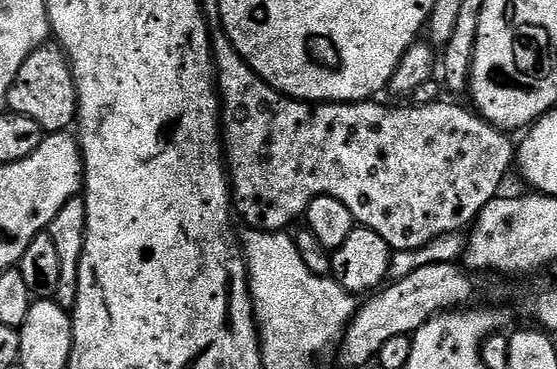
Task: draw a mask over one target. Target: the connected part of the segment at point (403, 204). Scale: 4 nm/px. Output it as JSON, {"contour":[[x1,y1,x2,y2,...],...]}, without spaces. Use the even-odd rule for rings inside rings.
{"contour":[[217,31,211,37,213,43,213,68,217,92,221,99,221,127,225,160,229,170,229,183,233,194,235,213,238,218,245,220,246,226,266,231,285,231,293,220,304,218,305,208,316,197,334,197,339,199,351,211,354,222,358,226,375,231,382,237,389,248,394,251,409,251,421,249,427,243,439,239,447,233,455,233,472,226,473,222,487,207,487,203,502,192,501,184,505,181,505,172,512,170,515,165,515,145,509,142,508,132,496,129,490,121,485,121,472,108,464,109,461,105,452,105,449,101,433,101,430,105,409,105,406,109,388,109,380,105,380,100,346,101,344,103,310,103,286,97,283,93,270,87,255,70,249,66,235,51,224,31]]}

